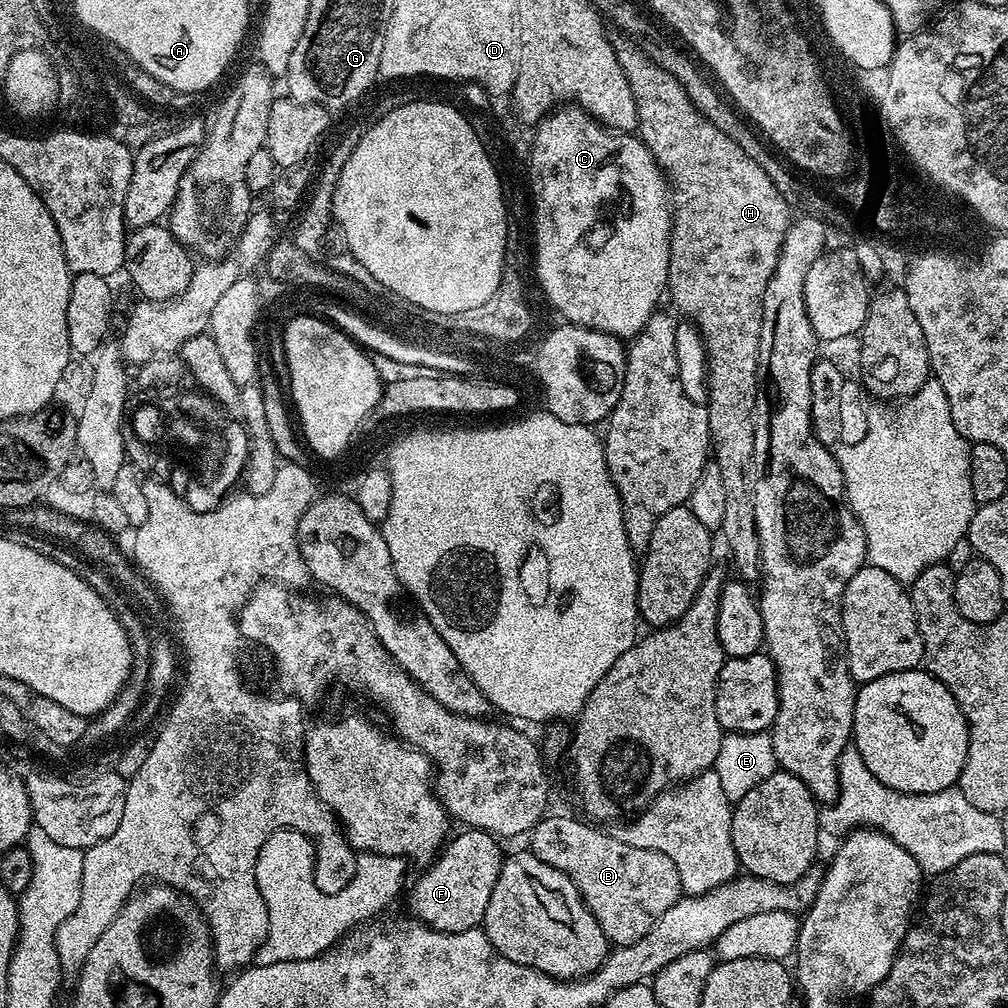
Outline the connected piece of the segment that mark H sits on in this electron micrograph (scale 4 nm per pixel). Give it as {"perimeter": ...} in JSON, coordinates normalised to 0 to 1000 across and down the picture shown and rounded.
{"perimeter":[[[611,48],[611,57],[631,98],[631,122],[636,141],[651,158],[659,172],[665,191],[667,231],[661,294],[683,317],[690,320],[698,349],[702,352],[702,431],[704,448],[712,466],[716,466],[720,514],[713,527],[722,539],[726,560],[742,577],[754,573],[754,539],[748,518],[746,489],[746,451],[748,450],[748,415],[750,414],[750,364],[756,331],[756,304],[760,284],[768,272],[772,252],[788,210],[782,207],[779,191],[765,180],[752,162],[744,158],[720,133],[690,107],[682,89],[660,67],[645,62],[631,48]]]}

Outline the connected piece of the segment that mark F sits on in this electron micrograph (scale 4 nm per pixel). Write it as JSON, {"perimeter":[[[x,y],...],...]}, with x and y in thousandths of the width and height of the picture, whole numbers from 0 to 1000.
{"perimeter":[[[464,821],[447,830],[438,846],[420,862],[405,889],[405,901],[418,917],[428,919],[432,925],[457,925],[475,921],[480,916],[490,875],[500,858],[501,846],[496,845],[497,834],[485,825]]]}

